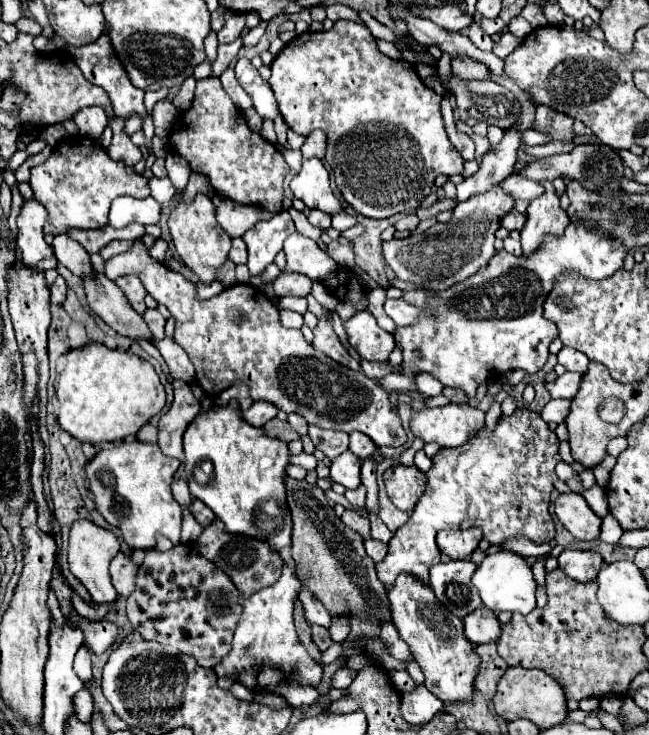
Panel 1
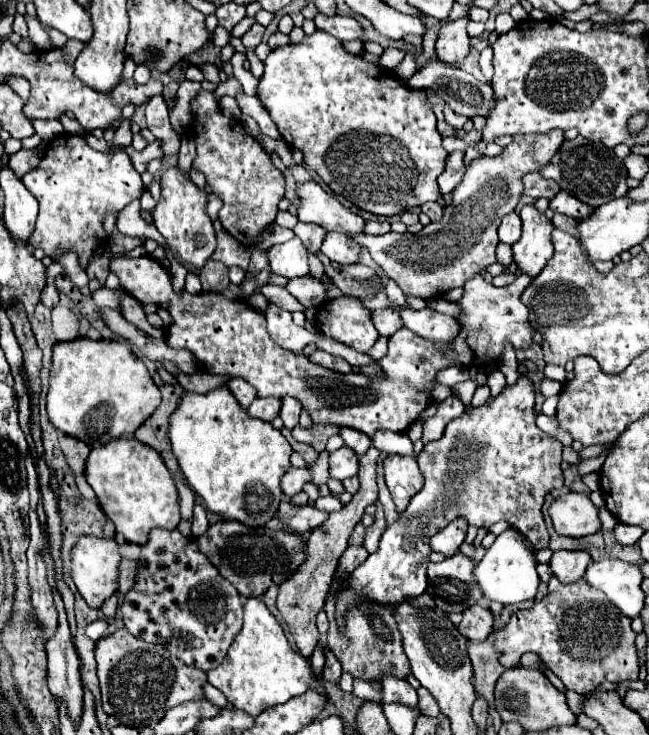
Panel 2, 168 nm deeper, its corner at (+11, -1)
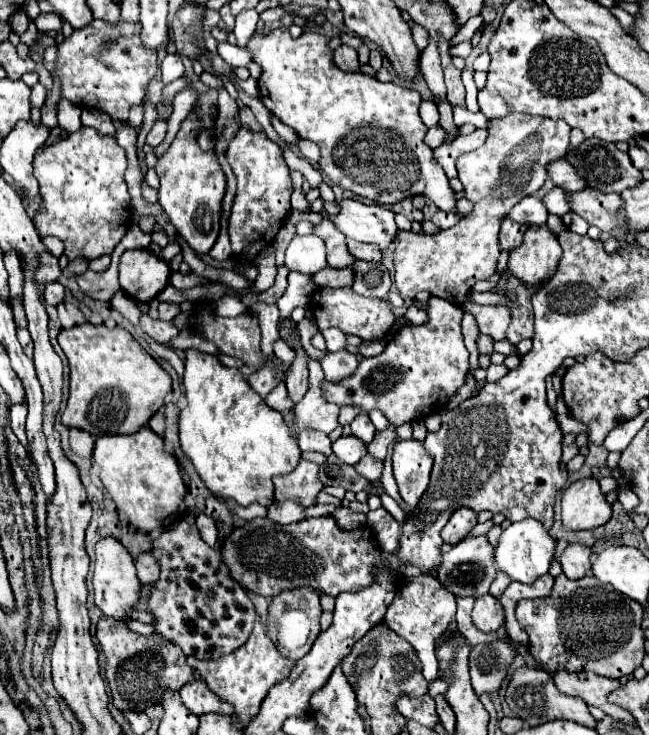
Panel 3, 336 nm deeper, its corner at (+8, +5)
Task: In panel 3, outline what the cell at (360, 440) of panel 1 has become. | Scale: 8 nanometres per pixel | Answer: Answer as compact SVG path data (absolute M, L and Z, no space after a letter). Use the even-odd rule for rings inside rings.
M360 413L360 415L350 423L350 427L352 427L352 435L358 437L358 439L362 439L366 445L368 445L368 443L374 439L374 435L376 435L376 429L374 429L374 425L372 425L372 421L368 419L366 413Z

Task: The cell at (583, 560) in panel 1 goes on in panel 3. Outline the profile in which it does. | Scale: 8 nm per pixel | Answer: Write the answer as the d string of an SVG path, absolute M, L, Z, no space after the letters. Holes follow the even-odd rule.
M570 543L564 553L558 557L562 571L568 579L582 579L590 571L590 555L592 551L586 545Z

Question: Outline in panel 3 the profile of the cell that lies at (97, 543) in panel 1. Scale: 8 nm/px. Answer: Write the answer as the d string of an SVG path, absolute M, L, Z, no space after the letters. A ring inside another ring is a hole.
M114 537L100 539L94 547L94 555L96 555L96 563L94 563L92 585L94 585L96 607L104 615L110 615L114 619L128 619L128 613L134 609L134 603L140 595L140 581L136 577L132 555Z

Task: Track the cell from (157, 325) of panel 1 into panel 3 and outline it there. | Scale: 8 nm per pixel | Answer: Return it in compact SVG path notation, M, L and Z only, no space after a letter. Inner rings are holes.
M160 303L158 305L158 319L162 319L162 321L172 321L178 313L180 313L180 309L174 303Z

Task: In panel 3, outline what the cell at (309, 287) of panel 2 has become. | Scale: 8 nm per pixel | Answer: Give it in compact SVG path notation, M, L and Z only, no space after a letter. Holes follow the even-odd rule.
M320 269L320 273L312 275L316 287L350 287L352 285L352 269Z

